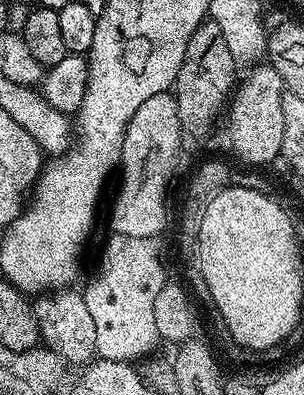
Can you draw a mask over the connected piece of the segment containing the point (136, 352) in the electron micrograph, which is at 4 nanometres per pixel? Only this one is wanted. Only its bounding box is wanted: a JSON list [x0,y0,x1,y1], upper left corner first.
[82,233,166,363]

